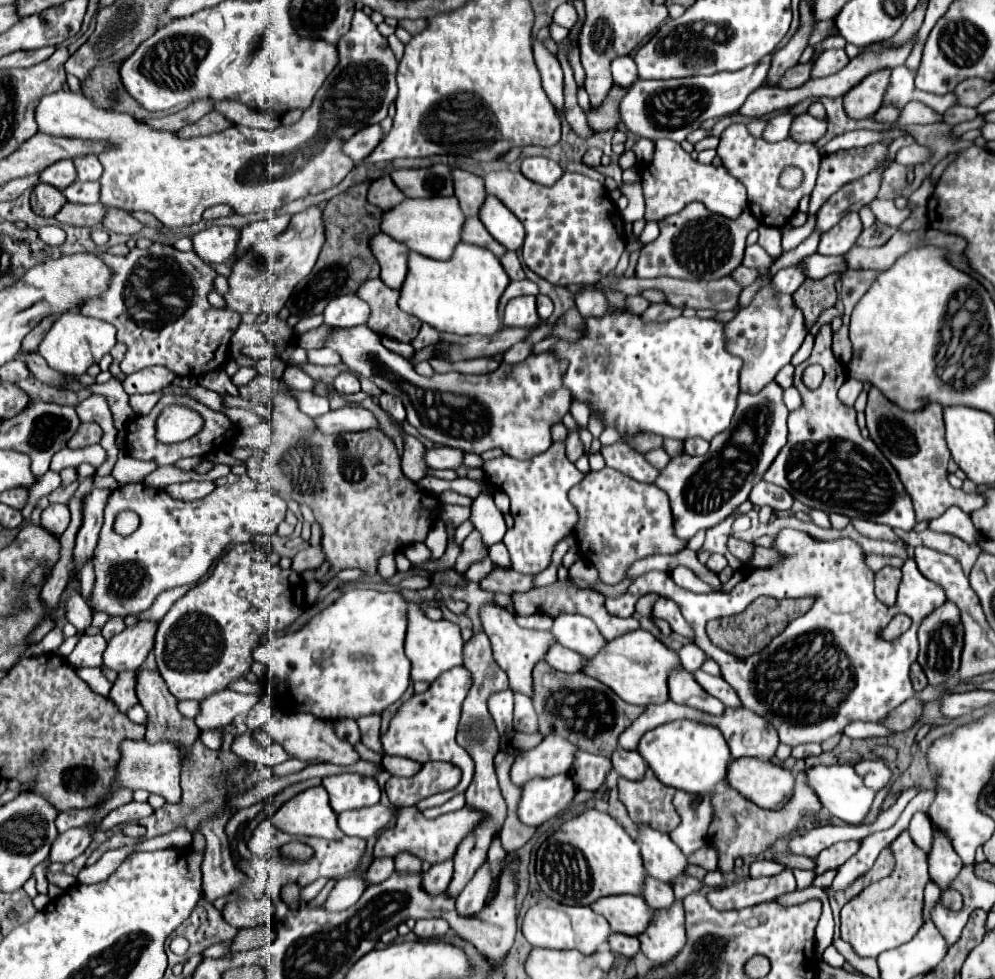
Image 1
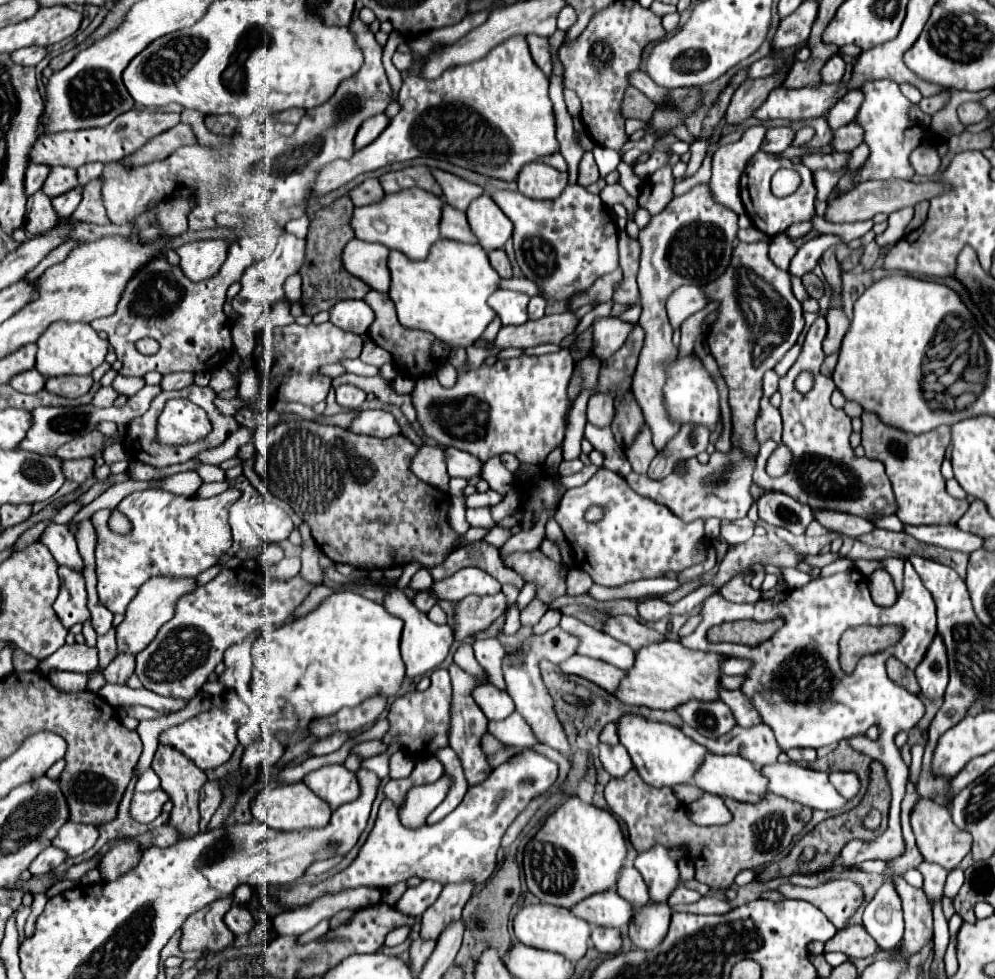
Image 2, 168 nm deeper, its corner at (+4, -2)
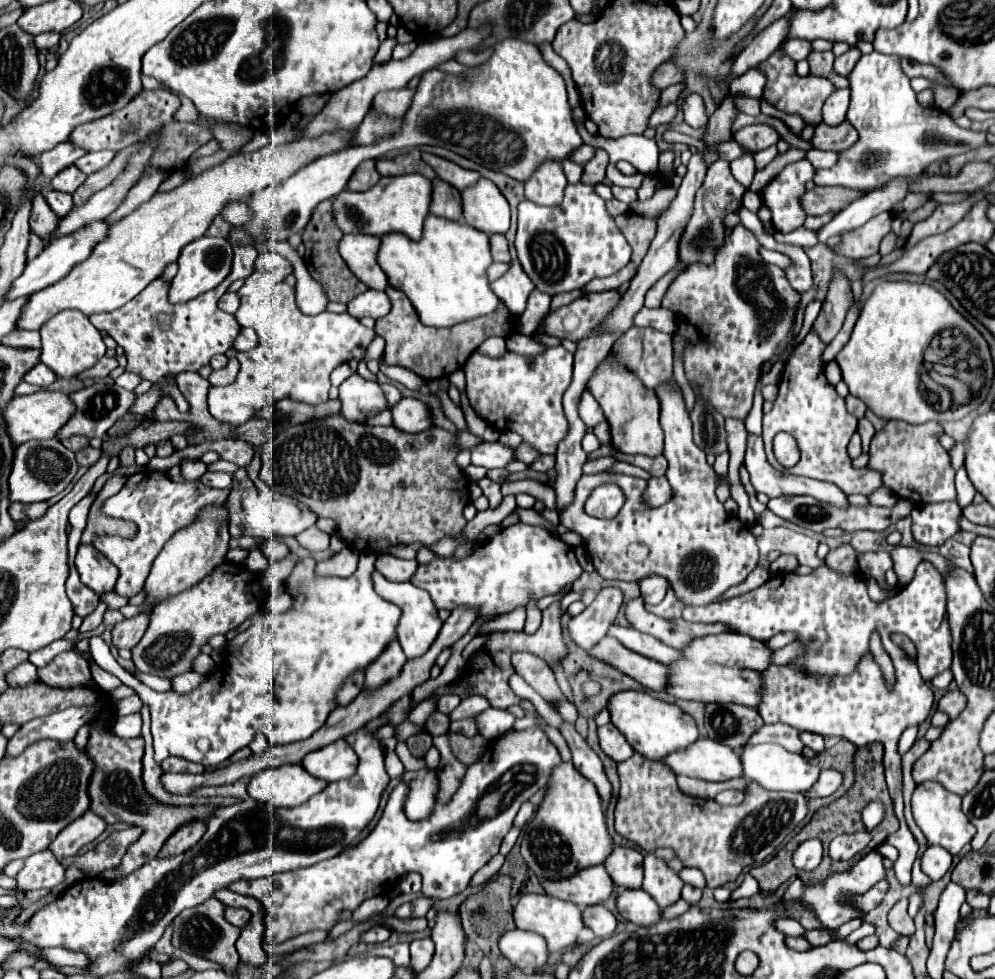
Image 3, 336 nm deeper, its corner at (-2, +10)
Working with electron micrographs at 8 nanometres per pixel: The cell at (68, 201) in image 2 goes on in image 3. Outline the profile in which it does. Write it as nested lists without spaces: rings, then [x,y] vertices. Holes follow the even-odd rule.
[[[47,190],[47,192],[45,192],[45,198],[47,198],[47,204],[51,206],[51,210],[53,210],[57,216],[65,216],[65,214],[73,208],[73,198],[71,198],[71,194],[67,194],[67,192]]]

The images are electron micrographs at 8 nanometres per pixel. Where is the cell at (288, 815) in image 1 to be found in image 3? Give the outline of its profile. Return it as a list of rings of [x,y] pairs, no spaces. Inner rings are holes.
[[[291,764],[255,774],[247,792],[257,802],[265,802],[275,808],[295,808],[323,792],[323,788],[327,788],[327,782],[311,776],[301,764]]]

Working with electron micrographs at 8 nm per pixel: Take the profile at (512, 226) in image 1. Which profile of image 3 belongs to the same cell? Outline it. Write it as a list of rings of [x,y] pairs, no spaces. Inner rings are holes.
[[[481,178],[475,186],[461,192],[461,198],[463,218],[469,226],[485,232],[487,236],[505,234],[509,230],[509,204],[491,180]]]

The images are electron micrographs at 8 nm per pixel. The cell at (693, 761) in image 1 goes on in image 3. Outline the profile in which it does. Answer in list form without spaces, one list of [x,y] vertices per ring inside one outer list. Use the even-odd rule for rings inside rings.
[[[635,690],[617,692],[615,696],[611,696],[607,708],[611,712],[611,722],[627,738],[631,748],[647,760],[659,760],[661,762],[671,752],[689,748],[689,744],[699,738],[695,720],[689,714],[685,714],[679,706],[657,700],[645,692],[635,692]]]

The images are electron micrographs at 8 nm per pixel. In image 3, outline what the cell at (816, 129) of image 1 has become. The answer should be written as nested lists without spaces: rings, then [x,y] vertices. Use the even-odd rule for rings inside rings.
[[[751,124],[751,126],[745,126],[739,132],[735,132],[733,138],[739,144],[743,144],[745,148],[749,148],[753,152],[759,152],[763,148],[769,148],[769,146],[777,144],[779,132],[769,124]]]

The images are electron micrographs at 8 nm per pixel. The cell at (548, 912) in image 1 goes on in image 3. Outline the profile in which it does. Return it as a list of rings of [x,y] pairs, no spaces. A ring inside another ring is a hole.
[[[549,894],[521,896],[521,900],[517,902],[517,906],[513,910],[513,916],[515,916],[515,924],[519,930],[529,930],[529,932],[543,936],[547,940],[547,946],[551,948],[551,952],[561,952],[561,950],[573,948],[577,944],[579,932],[585,928],[583,912],[577,904],[563,902],[559,898],[551,898]]]

